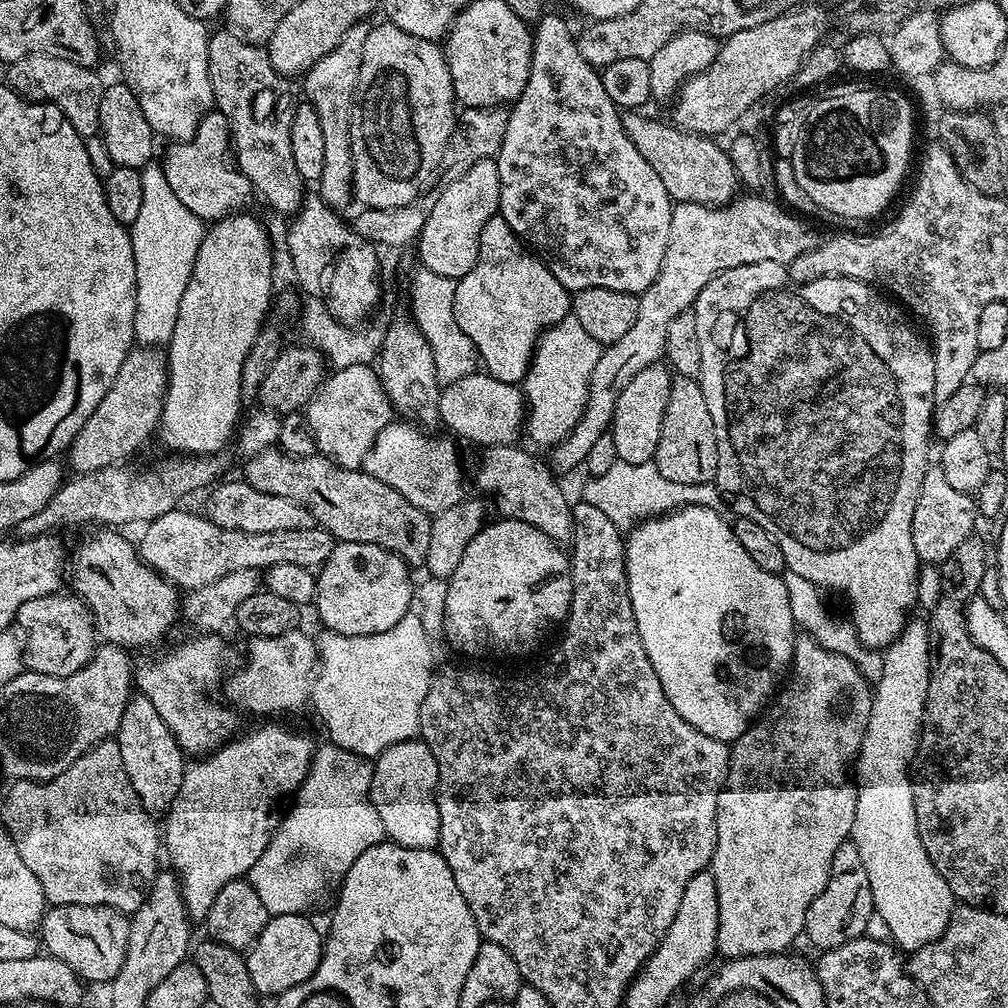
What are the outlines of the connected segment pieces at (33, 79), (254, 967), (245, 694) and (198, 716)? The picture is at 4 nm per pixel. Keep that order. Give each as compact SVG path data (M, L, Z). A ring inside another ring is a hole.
M33 54L21 60L13 60L7 65L7 87L33 101L53 104L74 126L74 130L85 138L95 136L100 130L98 106L102 106L105 81L100 81L99 71L66 62L66 58L54 58L46 54Z
M295 912L272 916L266 922L262 934L258 934L252 947L247 949L246 959L250 970L250 979L261 997L275 998L286 990L306 982L314 970L318 970L318 962L324 953L324 936L308 921L307 915Z
M300 631L278 634L274 638L254 636L247 641L248 657L244 660L244 669L232 681L227 681L227 699L233 705L264 716L260 718L272 718L275 712L292 712L309 703L318 665L316 641Z
M196 634L193 637L193 640L184 640L181 644L174 645L169 652L162 653L153 664L144 664L141 668L139 665L134 672L134 684L139 695L154 702L158 718L166 722L181 752L189 757L199 758L233 739L237 735L236 727L240 720L236 717L235 707L224 708L223 699L220 701L212 697L220 679L221 684L225 679L224 671L232 656L231 646L220 634Z

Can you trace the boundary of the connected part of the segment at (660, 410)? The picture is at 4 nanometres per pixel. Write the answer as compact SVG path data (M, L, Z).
M657 362L646 366L646 370L634 374L634 378L626 382L626 386L618 394L610 429L617 460L646 464L655 457L658 438L662 434L662 414L666 414L666 401L670 398L673 379L673 373L663 363Z

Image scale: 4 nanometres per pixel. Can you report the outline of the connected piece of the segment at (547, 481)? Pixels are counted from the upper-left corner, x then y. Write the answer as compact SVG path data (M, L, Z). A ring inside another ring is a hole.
M516 444L494 445L488 454L488 496L496 503L499 515L505 520L517 520L534 525L546 538L561 546L572 543L572 505L558 481L552 477L553 469L544 468L536 456Z

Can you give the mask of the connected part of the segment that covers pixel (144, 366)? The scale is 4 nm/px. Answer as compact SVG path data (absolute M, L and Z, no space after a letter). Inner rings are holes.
M136 346L126 354L122 366L118 366L118 374L114 382L110 382L110 390L94 406L94 414L86 418L82 430L73 438L66 449L66 464L73 473L93 472L125 463L127 456L132 456L148 439L153 439L154 433L160 427L160 415L164 405L164 395L168 389L168 361L163 351L152 346Z

